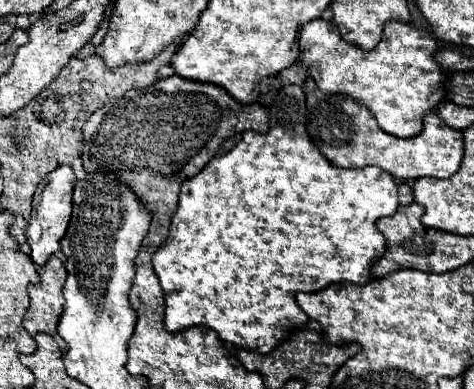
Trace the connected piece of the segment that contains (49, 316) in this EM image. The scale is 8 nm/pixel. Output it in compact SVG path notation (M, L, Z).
M50 257L46 265L40 269L40 283L28 285L30 293L30 307L22 319L24 329L34 337L36 333L50 335L62 353L66 353L66 341L56 333L58 317L64 309L62 287L66 281L66 267L58 257Z

